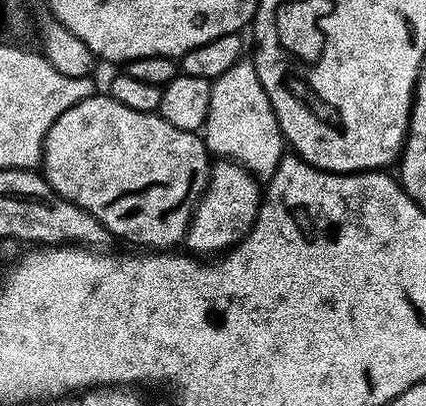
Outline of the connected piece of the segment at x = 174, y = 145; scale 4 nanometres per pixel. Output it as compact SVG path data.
M96 92L90 98L73 104L73 108L61 112L61 116L57 116L57 120L53 120L53 128L49 128L49 132L43 141L41 173L44 180L51 185L52 192L65 200L69 200L77 208L89 212L89 216L101 220L101 224L105 224L105 228L116 239L124 238L127 242L136 242L137 245L143 246L139 248L150 248L155 252L163 252L168 248L178 247L175 245L178 242L180 245L186 239L187 228L191 224L191 216L195 213L195 203L198 202L199 195L207 186L207 177L211 174L212 165L208 148L196 131L173 128L173 124L169 124L164 118L159 117L158 113L133 112L131 108L125 108L125 104L117 104L117 100L113 100L106 93Z

